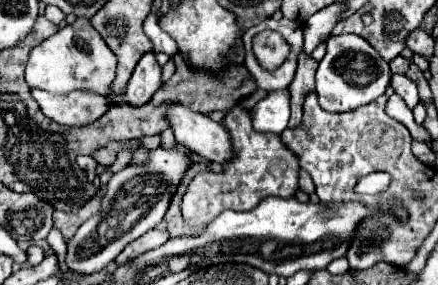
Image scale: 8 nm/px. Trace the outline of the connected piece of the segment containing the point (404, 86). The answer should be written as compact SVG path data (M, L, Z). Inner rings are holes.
M392 75L392 89L404 99L404 103L410 107L410 109L414 109L416 105L418 105L418 101L420 101L420 97L418 97L418 89L416 89L416 85L406 77L406 75Z

